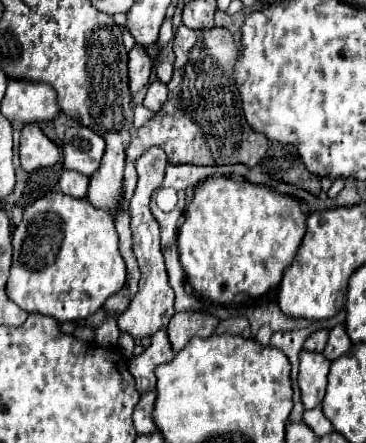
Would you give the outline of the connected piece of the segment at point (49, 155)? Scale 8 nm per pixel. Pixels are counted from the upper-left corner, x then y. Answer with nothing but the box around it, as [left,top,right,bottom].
[20,125,60,173]

